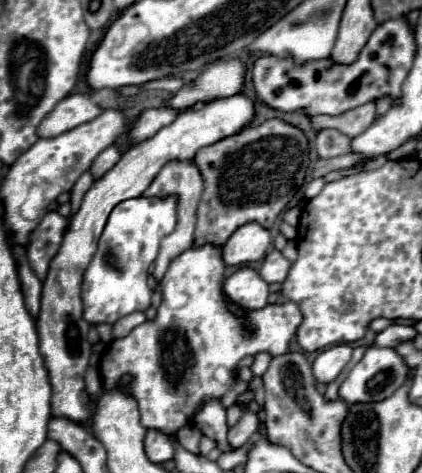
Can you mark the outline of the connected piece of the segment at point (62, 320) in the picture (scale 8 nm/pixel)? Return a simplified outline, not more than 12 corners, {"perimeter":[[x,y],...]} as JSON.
{"perimeter":[[243,95],[181,113],[83,195],[37,315],[51,417],[87,423],[81,279],[107,213],[167,161],[249,125]]}

